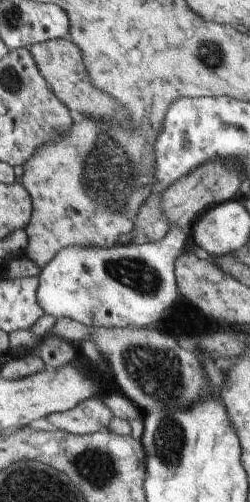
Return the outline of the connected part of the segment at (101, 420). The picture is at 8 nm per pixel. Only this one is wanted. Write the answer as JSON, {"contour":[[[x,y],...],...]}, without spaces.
{"contour":[[[104,396],[82,401],[74,409],[53,413],[46,419],[58,427],[58,430],[68,431],[74,435],[107,431],[114,413],[104,403]]]}

